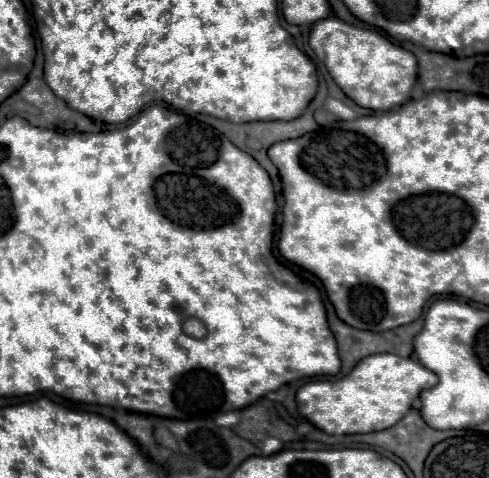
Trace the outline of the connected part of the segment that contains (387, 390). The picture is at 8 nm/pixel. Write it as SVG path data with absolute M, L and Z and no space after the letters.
M375 354L363 358L353 372L344 377L338 373L328 379L310 380L297 392L297 408L311 424L327 434L367 434L395 426L409 412L413 400L419 398L423 390L433 388L433 384L437 384L437 374L429 372L429 368L425 368L419 360L401 358L397 354Z

